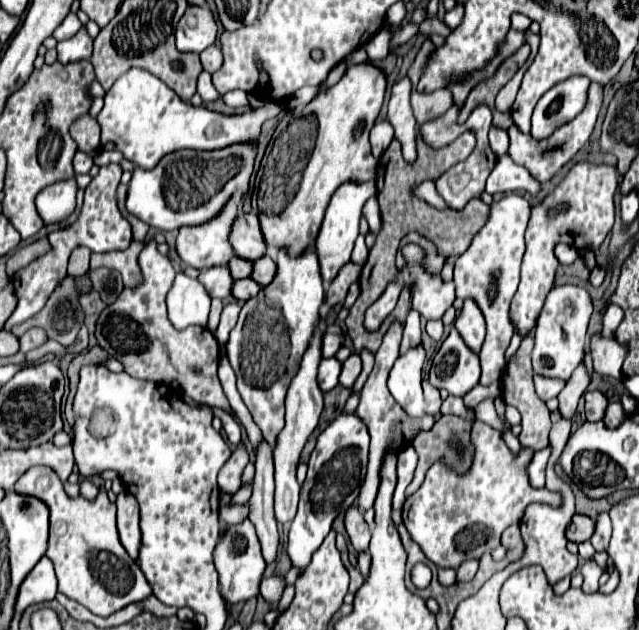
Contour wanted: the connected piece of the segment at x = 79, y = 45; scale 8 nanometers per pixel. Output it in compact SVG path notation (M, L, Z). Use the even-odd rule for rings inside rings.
M84 28L80 32L64 42L58 42L58 62L68 64L68 62L78 62L78 60L88 60L92 52L92 38L86 34Z

